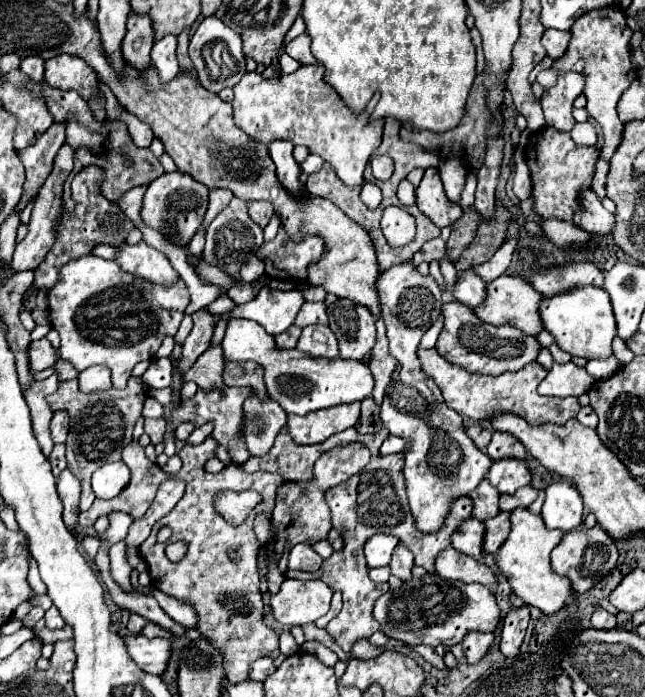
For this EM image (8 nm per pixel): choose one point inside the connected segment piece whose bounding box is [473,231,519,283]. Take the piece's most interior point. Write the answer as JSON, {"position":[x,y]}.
{"position":[500,261]}

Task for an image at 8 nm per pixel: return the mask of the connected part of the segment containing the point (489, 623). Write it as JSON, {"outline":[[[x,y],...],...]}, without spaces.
{"outline":[[[423,575],[423,577],[411,577],[409,581],[405,581],[399,589],[395,591],[387,591],[383,593],[373,607],[373,617],[379,621],[381,631],[397,641],[403,641],[407,645],[429,645],[429,647],[437,647],[437,645],[445,645],[451,647],[455,643],[461,643],[463,637],[469,631],[493,631],[499,623],[499,607],[497,601],[493,597],[493,593],[479,583],[463,583],[463,581],[447,581],[439,575]]]}

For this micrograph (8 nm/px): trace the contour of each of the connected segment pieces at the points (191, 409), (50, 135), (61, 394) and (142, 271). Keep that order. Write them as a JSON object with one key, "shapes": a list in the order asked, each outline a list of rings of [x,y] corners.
{"shapes":[[[[225,387],[225,389],[213,389],[213,391],[203,391],[199,389],[191,399],[187,401],[179,401],[173,407],[171,413],[171,429],[173,425],[181,425],[181,423],[193,423],[195,427],[201,427],[205,423],[213,423],[212,437],[227,449],[229,457],[231,457],[231,465],[243,465],[247,459],[251,459],[251,453],[247,451],[243,433],[241,433],[241,421],[243,421],[243,401],[251,395],[253,391],[249,387]]],[[[51,125],[47,129],[47,133],[43,133],[39,137],[39,143],[33,143],[33,145],[29,145],[23,151],[17,153],[19,159],[25,165],[25,171],[27,171],[25,191],[23,191],[23,197],[21,197],[21,201],[19,201],[17,209],[15,209],[17,213],[21,213],[37,197],[43,181],[51,173],[53,159],[55,159],[57,151],[61,149],[63,143],[65,143],[63,125]]],[[[131,377],[125,389],[107,389],[93,391],[89,395],[81,393],[77,387],[77,379],[59,383],[59,389],[47,397],[47,403],[53,411],[65,409],[71,417],[71,431],[67,437],[67,467],[81,481],[81,511],[87,511],[95,499],[91,489],[91,475],[95,469],[105,463],[119,461],[121,451],[133,439],[135,421],[141,417],[143,403],[147,399],[147,391],[139,377]]],[[[139,241],[137,245],[121,243],[117,245],[117,249],[119,255],[115,261],[123,271],[143,277],[151,283],[173,283],[175,279],[179,279],[169,259],[161,251],[149,247],[145,241]]]]}

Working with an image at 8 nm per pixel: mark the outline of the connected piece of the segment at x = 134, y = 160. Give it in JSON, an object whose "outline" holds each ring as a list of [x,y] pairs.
{"outline":[[[107,121],[107,125],[111,127],[111,143],[107,143],[107,159],[101,159],[103,171],[105,171],[103,181],[101,181],[101,195],[109,201],[117,201],[125,191],[137,185],[155,181],[157,175],[163,173],[163,167],[159,159],[151,153],[151,149],[139,149],[131,141],[131,135],[123,121]]]}

